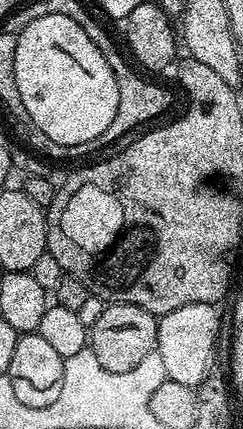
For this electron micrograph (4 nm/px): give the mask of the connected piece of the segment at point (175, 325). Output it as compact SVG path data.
M190 303L161 316L156 322L155 352L162 355L168 380L193 387L200 387L207 379L209 353L218 345L220 313L215 304Z

